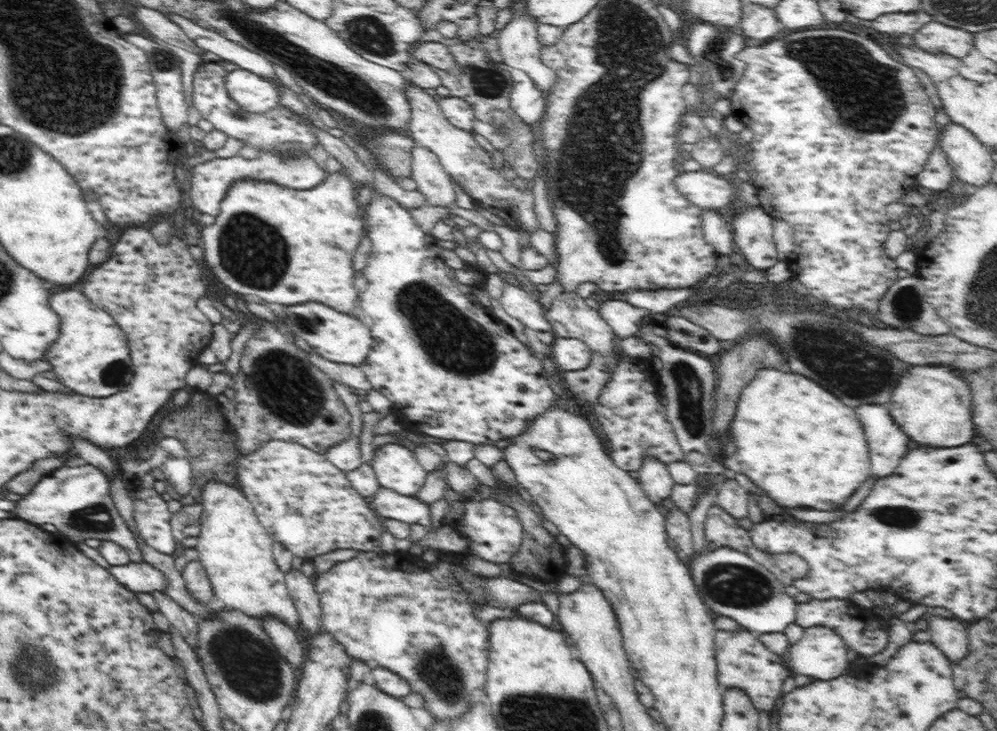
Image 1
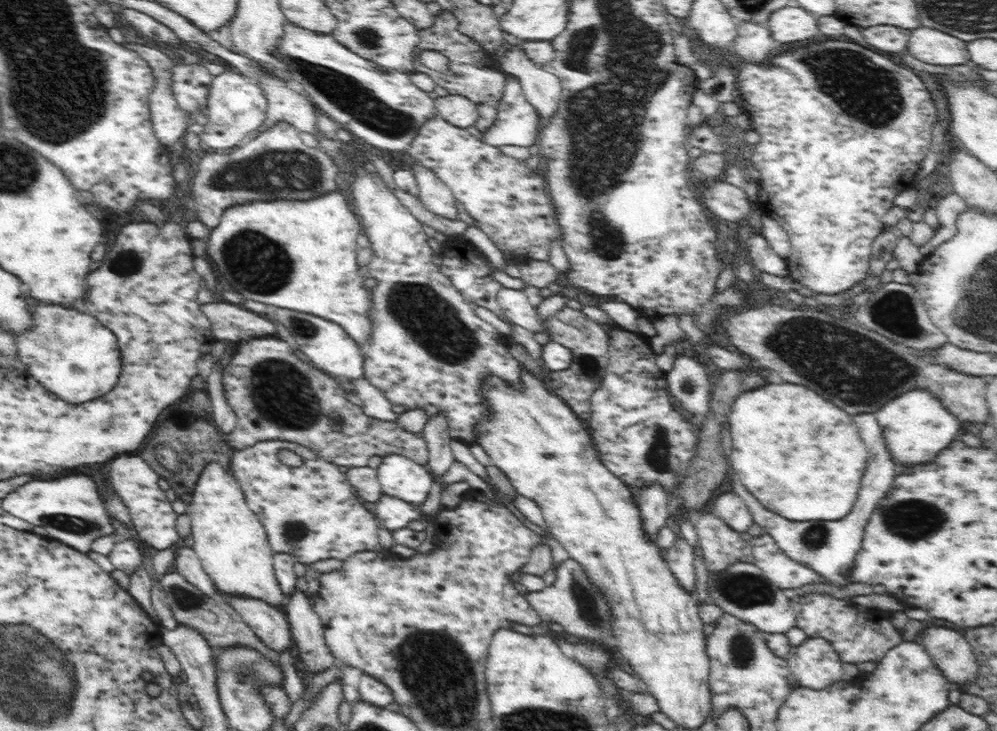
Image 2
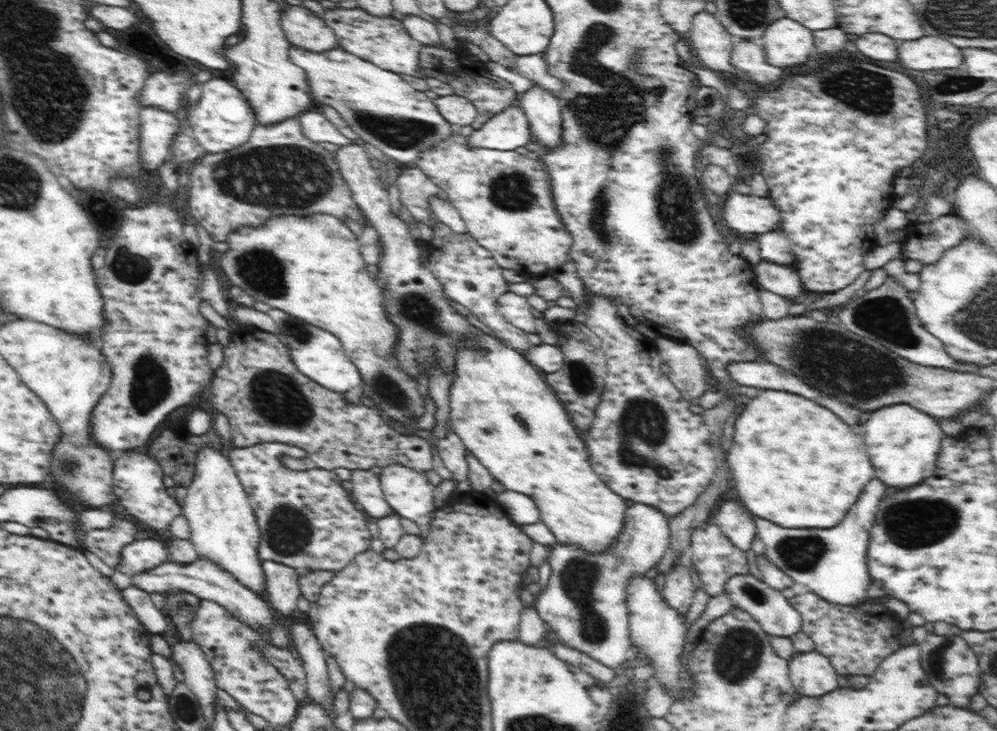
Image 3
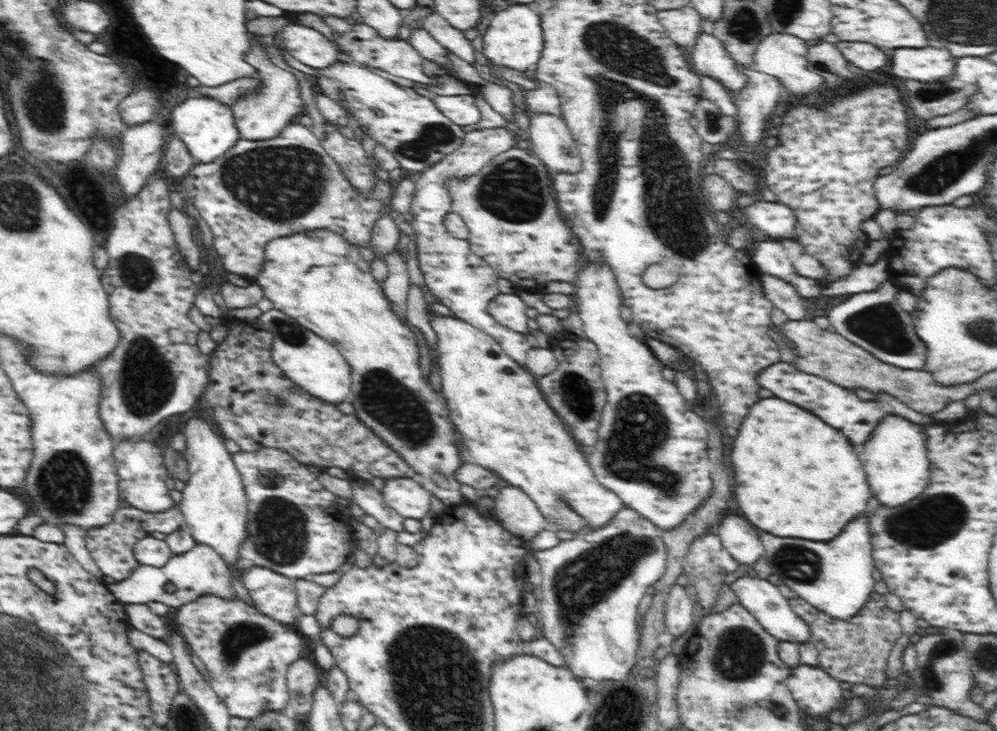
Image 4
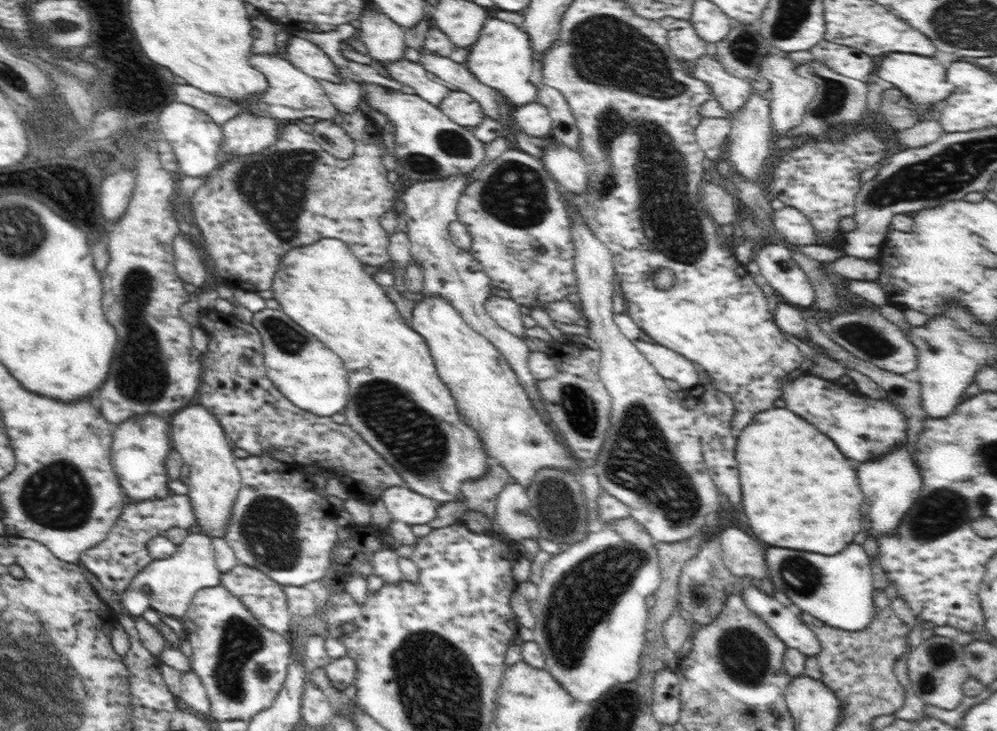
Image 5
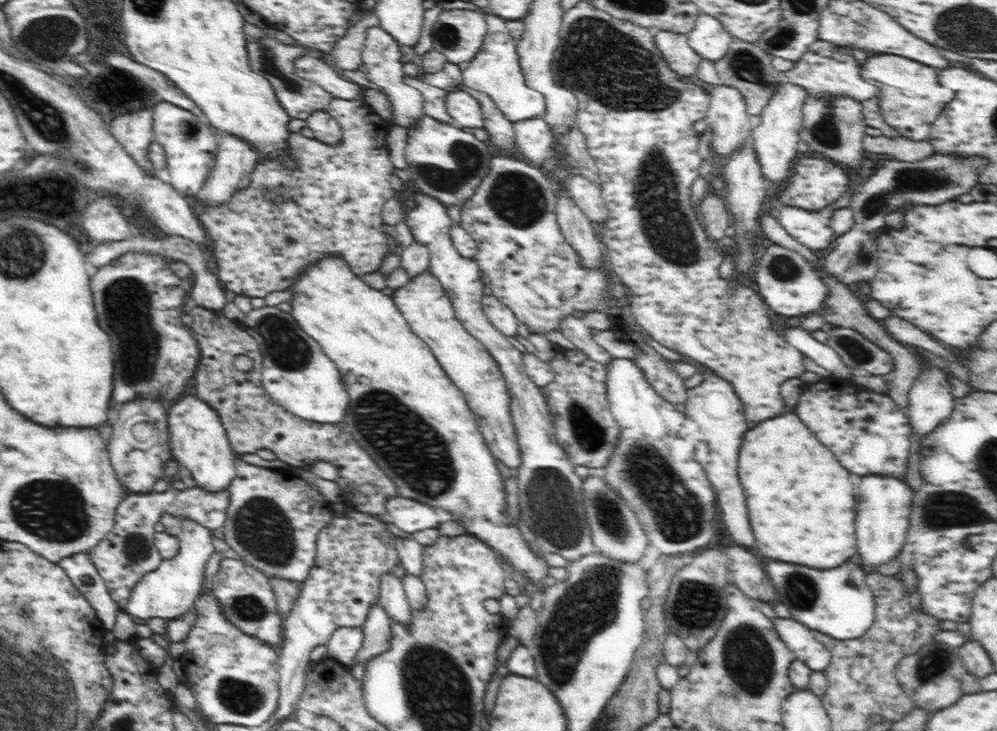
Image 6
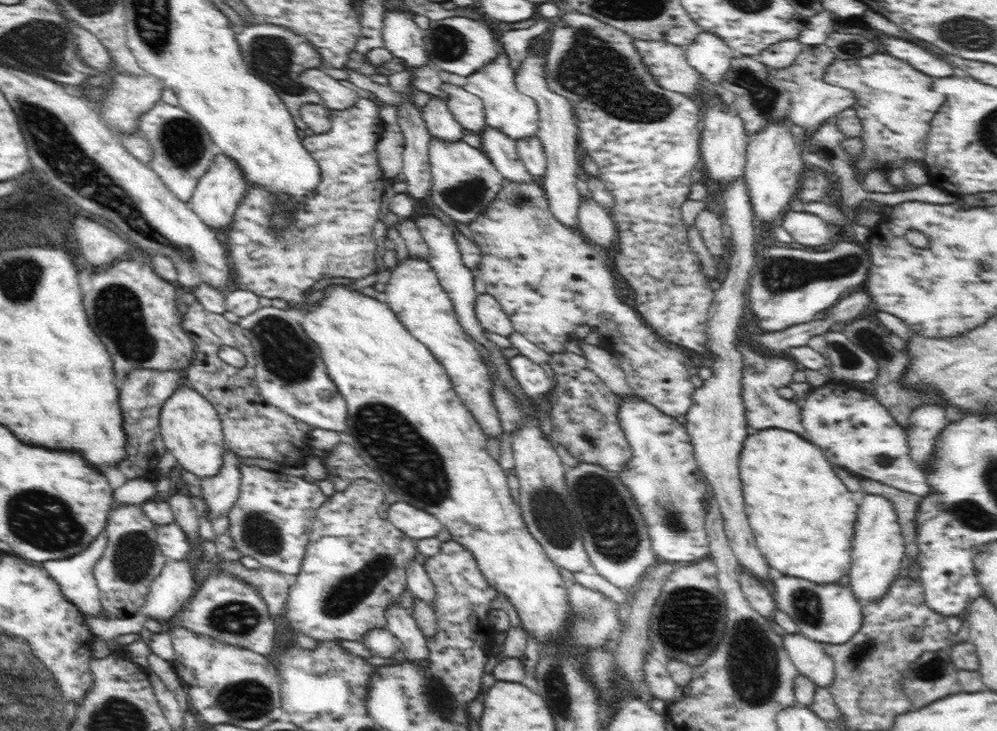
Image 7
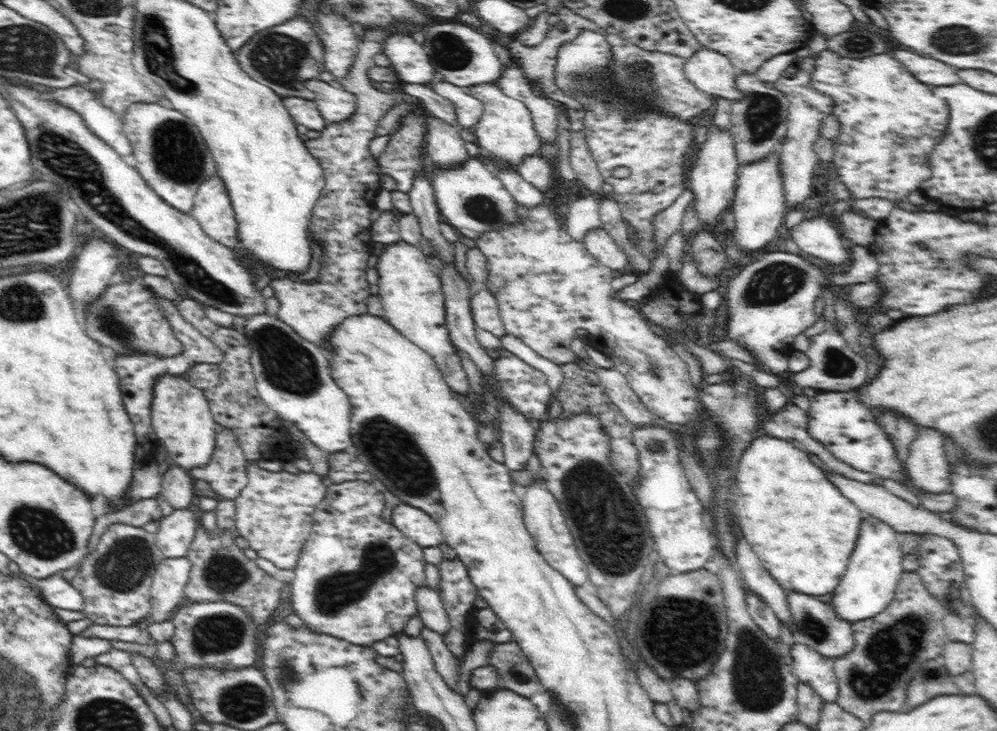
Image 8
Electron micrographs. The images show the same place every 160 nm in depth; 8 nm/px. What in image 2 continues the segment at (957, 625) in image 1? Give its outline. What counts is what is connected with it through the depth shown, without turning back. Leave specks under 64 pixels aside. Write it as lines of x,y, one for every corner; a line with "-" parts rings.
940,625
928,626
923,632
922,645
940,669
940,673
944,673
950,683
958,684
960,690
975,680
976,673
979,672
978,659
968,639
959,631

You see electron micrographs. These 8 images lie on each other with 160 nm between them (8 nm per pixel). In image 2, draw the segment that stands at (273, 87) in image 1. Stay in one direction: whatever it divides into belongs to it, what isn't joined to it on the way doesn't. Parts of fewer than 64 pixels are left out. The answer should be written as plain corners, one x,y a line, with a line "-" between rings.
225,70
213,78
208,90
208,123
197,143
203,143
210,149
222,150
240,146
253,138
252,132
268,120
267,108
267,98
260,85
248,82
248,78
242,73

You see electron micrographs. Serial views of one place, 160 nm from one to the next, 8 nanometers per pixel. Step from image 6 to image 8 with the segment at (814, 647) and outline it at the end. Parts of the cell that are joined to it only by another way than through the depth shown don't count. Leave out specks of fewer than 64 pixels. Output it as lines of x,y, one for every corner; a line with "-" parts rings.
796,642
790,647
790,656
791,668
799,682
810,686
823,701
836,702
839,686
833,662
812,650
812,647

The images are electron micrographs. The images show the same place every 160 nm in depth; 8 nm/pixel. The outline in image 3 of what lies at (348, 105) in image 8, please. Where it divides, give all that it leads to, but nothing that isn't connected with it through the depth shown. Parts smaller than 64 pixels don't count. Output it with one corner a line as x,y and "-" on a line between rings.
288,5
280,13
280,26
289,45
312,53
324,53
338,47
332,28
304,5

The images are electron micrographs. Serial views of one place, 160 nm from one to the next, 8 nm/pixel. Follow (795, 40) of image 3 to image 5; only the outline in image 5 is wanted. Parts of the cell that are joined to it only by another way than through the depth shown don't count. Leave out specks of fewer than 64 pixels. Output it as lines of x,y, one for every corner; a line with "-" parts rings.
786,51
768,53
760,61
760,76
770,83
768,90
768,102
770,103
770,119
772,122
772,134
782,136
791,128
802,124
806,107
816,94
816,85
810,78
796,73
796,64
788,57

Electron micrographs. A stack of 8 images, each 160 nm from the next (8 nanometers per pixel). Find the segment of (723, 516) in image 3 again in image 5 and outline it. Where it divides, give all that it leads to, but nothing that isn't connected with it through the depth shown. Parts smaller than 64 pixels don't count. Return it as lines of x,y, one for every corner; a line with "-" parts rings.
736,526
726,528
720,534
719,542
723,548
725,565
734,578
764,578
767,564
765,547
754,535
748,534

